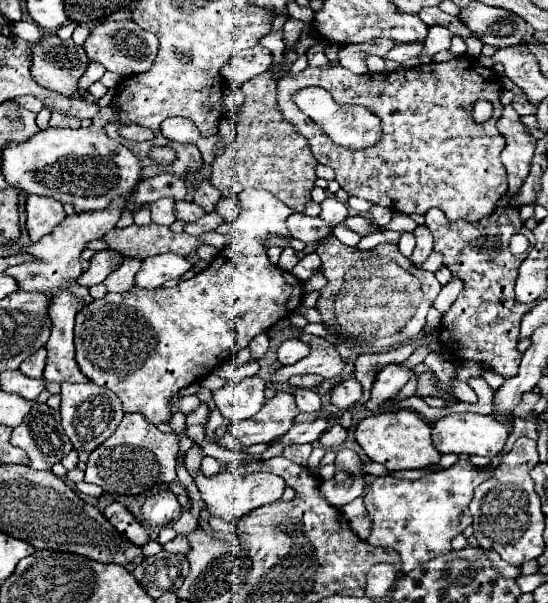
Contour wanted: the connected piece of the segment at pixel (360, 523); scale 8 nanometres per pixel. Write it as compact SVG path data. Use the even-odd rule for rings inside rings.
M370 514L360 516L360 518L352 518L352 520L350 520L350 528L352 528L352 532L354 532L360 540L368 540L370 530L372 530L372 518L370 518Z

